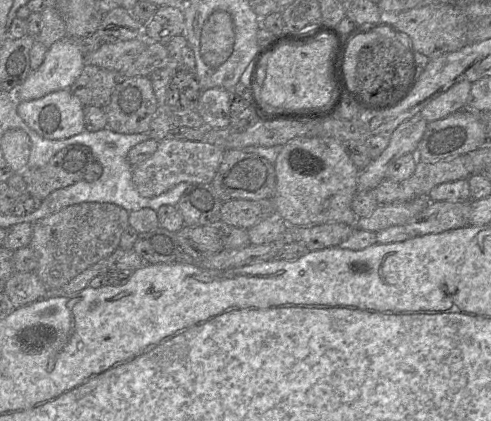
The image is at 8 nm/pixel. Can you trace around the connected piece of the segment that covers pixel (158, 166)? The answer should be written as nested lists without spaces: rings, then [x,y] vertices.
[[[165,138],[158,142],[155,153],[146,161],[133,166],[132,182],[142,197],[159,196],[180,183],[210,184],[219,169],[224,150],[207,142]]]

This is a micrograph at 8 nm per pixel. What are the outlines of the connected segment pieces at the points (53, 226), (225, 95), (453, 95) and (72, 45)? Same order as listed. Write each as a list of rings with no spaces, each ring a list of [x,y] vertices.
[[[87,202],[68,206],[33,223],[29,246],[37,257],[35,273],[48,289],[61,289],[119,248],[122,234],[130,227],[129,214],[115,204]]]
[[[223,88],[203,90],[197,105],[205,128],[222,129],[230,125],[231,92]]]
[[[463,80],[432,99],[420,112],[427,122],[444,118],[466,107],[472,83]]]
[[[65,37],[55,42],[51,45],[51,47],[48,48],[44,61],[40,65],[40,67],[35,71],[31,71],[26,80],[12,93],[16,103],[39,99],[49,93],[69,89],[80,76],[84,68],[84,65],[85,55],[79,48],[79,41],[72,39],[70,37]]]

